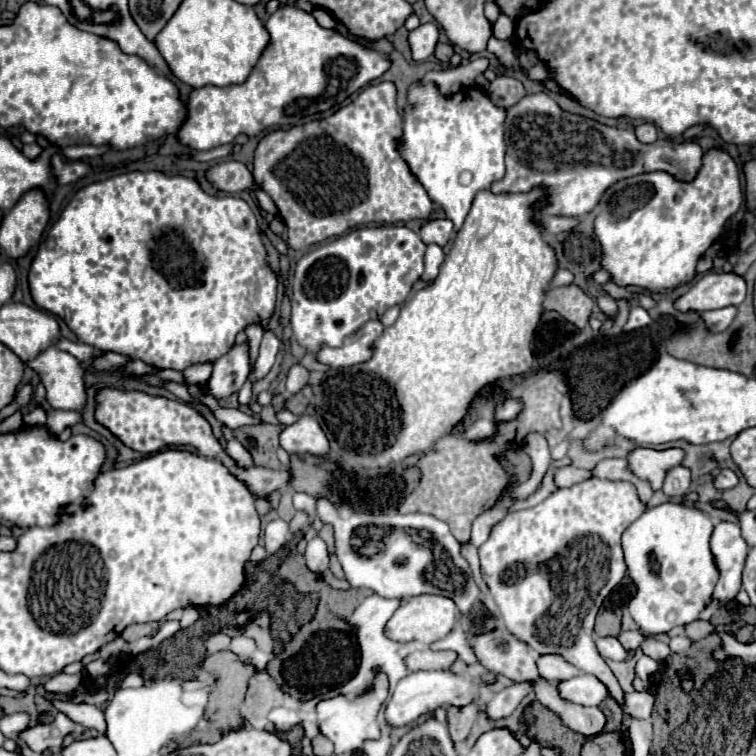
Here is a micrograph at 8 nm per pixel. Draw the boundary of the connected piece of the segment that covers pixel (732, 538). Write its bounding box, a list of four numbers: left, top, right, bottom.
[711,521,749,607]

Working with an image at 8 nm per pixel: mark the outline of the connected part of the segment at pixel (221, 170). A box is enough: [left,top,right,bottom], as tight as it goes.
[207,161,253,193]

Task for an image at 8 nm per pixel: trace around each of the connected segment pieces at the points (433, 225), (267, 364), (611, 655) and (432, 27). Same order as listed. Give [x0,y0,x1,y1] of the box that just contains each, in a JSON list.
[[419,219,453,247],[249,331,279,381],[595,637,629,661],[409,23,439,61]]

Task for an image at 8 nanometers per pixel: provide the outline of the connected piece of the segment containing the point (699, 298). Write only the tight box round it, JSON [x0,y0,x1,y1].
[677,273,745,311]

